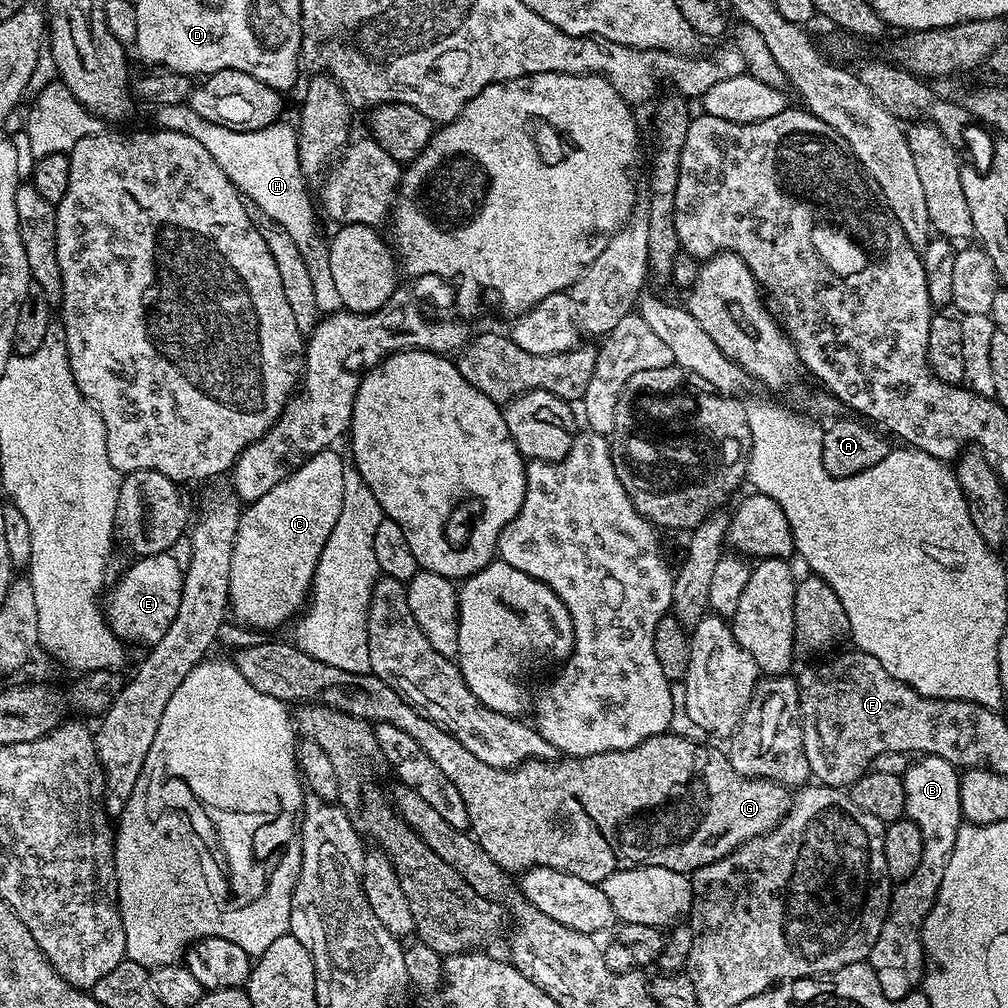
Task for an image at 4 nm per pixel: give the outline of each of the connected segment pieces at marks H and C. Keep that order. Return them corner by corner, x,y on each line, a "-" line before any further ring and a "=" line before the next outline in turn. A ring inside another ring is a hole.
186,102
156,106
151,112
157,129
184,133
202,143
241,195
258,204
272,221
283,226
297,243
298,250
306,252
310,246
323,245
324,237
318,230
316,212
305,184
307,181
300,169
299,133
293,125
291,127
279,120
266,127
266,131
272,132
272,136
268,136
268,144
272,144
272,148
260,148
264,140
256,140
256,136
264,136
264,128
242,131
219,121
210,121
196,114
-
248,136
252,136
256,144
248,144
=
330,447
314,454
301,468
294,470
290,478
278,482
274,490
262,494
262,498
241,511
230,558
228,606
231,619
241,620
248,628
276,628
288,619
291,621
307,605
318,558
322,558
322,550
334,530
334,522
338,522
338,514
342,514
346,495
344,460
336,451
335,447

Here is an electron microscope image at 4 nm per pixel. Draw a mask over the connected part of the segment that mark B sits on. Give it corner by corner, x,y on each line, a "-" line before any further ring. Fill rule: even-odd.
925,755
917,759
920,760
917,764
916,761
909,763
907,772
902,776
905,790
903,811
907,819
920,827
924,843
922,862
918,862
918,870
914,870
910,878
899,881
891,889
884,925
867,958
867,963
871,964
878,978
878,986
882,986
884,998
893,1002
899,1002
915,984
917,987
921,983
924,949
920,947
920,930
924,916
936,900
942,874
946,874
946,862
950,862
950,854
962,823
961,773
956,772
957,765
948,759
947,755

